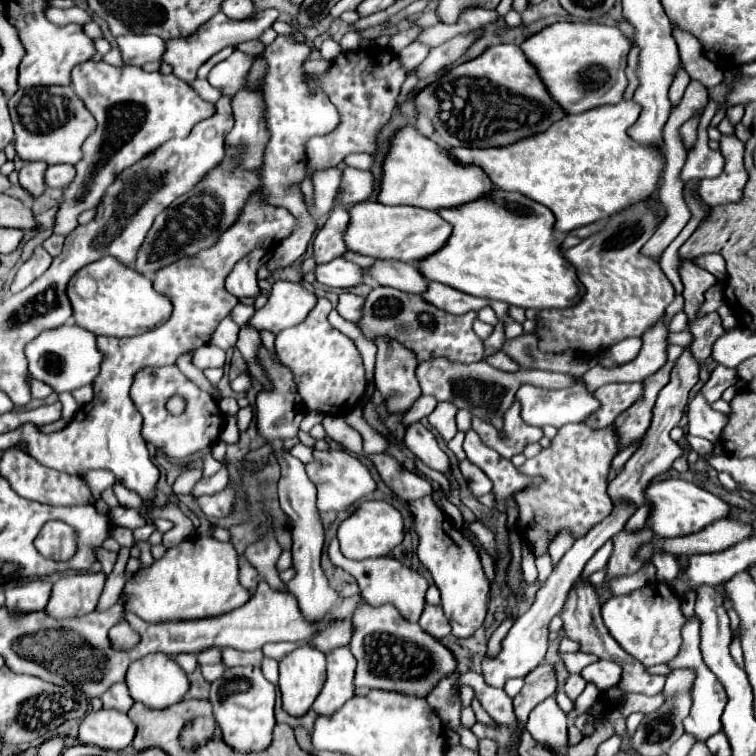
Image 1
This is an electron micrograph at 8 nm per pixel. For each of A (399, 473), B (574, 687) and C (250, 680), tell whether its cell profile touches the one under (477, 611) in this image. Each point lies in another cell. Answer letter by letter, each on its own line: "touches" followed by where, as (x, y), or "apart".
A: touches (419, 498)
B: apart
C: apart

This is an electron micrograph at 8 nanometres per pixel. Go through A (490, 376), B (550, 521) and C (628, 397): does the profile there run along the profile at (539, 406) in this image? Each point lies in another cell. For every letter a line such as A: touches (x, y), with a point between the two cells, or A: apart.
A: touches (542, 387)
B: touches (570, 423)
C: touches (597, 409)

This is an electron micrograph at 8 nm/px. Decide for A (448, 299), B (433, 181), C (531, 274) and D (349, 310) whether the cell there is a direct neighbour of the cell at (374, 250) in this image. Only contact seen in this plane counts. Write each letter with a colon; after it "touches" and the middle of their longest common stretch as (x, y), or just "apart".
A: apart
B: touches (406, 205)
C: touches (445, 241)
D: apart

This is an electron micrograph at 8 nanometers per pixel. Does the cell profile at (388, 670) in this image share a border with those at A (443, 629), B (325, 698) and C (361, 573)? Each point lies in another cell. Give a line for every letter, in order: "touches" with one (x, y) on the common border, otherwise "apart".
A: touches (429, 634)
B: touches (352, 653)
C: touches (393, 606)

